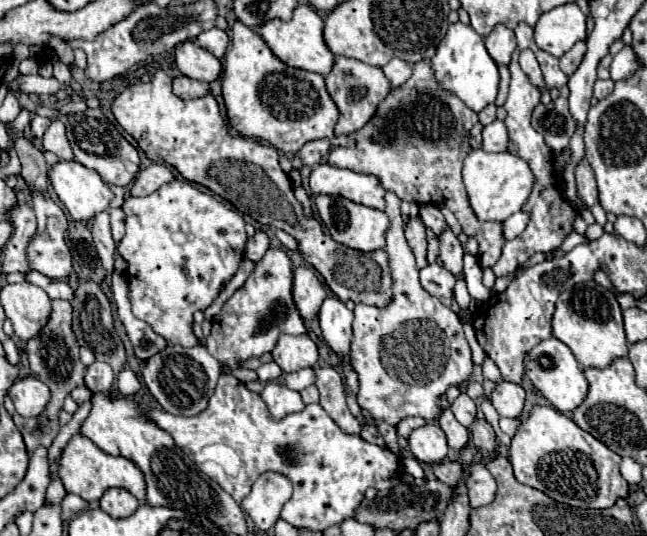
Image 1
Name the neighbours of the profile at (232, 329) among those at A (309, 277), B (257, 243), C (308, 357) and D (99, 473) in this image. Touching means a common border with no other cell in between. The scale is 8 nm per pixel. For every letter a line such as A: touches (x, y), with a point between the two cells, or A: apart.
A: touches (293, 297)
B: touches (262, 255)
C: touches (282, 335)
D: apart

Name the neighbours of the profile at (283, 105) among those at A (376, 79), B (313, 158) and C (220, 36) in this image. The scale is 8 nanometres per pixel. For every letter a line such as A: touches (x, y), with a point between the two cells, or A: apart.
A: touches (334, 102)
B: touches (311, 140)
C: touches (227, 46)

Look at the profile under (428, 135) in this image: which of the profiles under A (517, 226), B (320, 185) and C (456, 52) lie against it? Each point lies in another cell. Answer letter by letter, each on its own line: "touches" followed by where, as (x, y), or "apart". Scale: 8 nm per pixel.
A: touches (503, 231)
B: touches (360, 172)
C: touches (449, 90)

